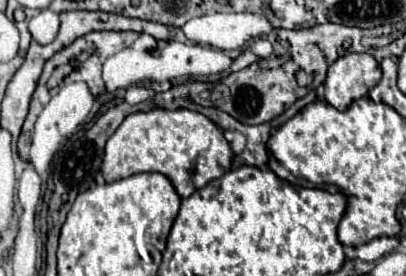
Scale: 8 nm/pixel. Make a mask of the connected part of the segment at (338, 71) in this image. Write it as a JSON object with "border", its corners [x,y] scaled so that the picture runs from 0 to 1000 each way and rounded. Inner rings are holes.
{"border":[[[855,192],[810,236],[800,359],[845,402],[874,359],[904,344],[938,286],[938,236],[909,192]]]}

